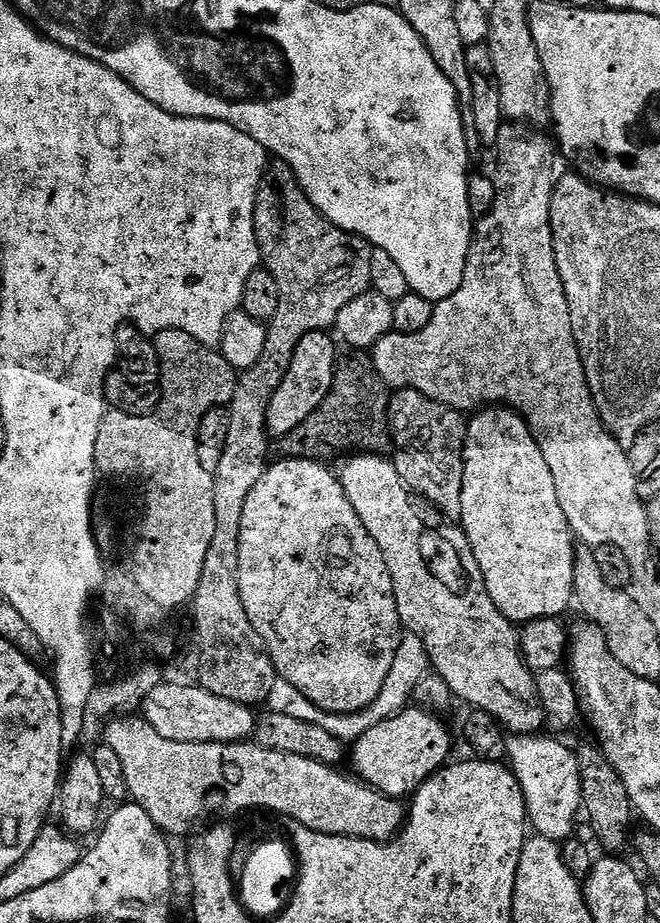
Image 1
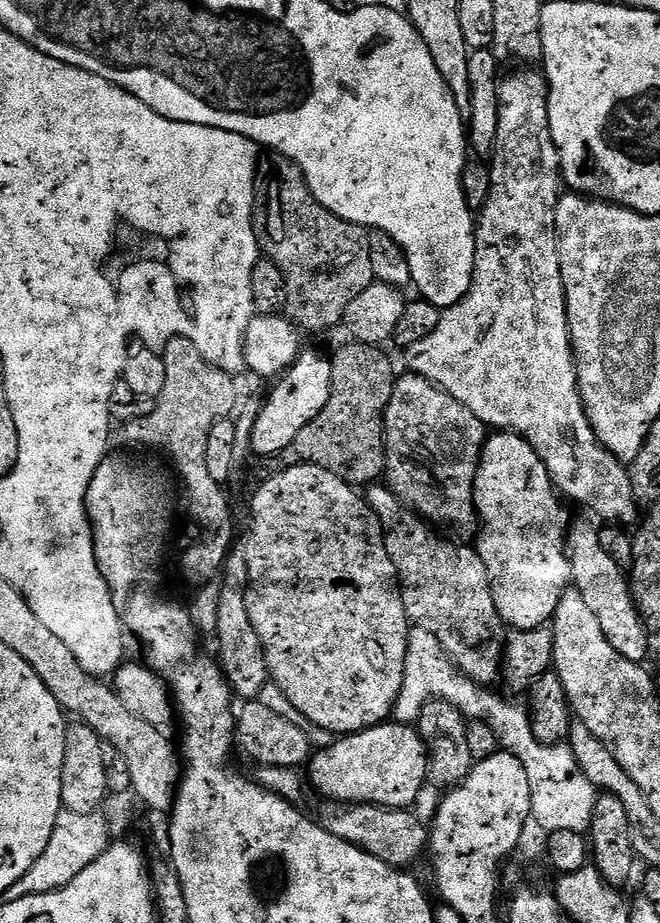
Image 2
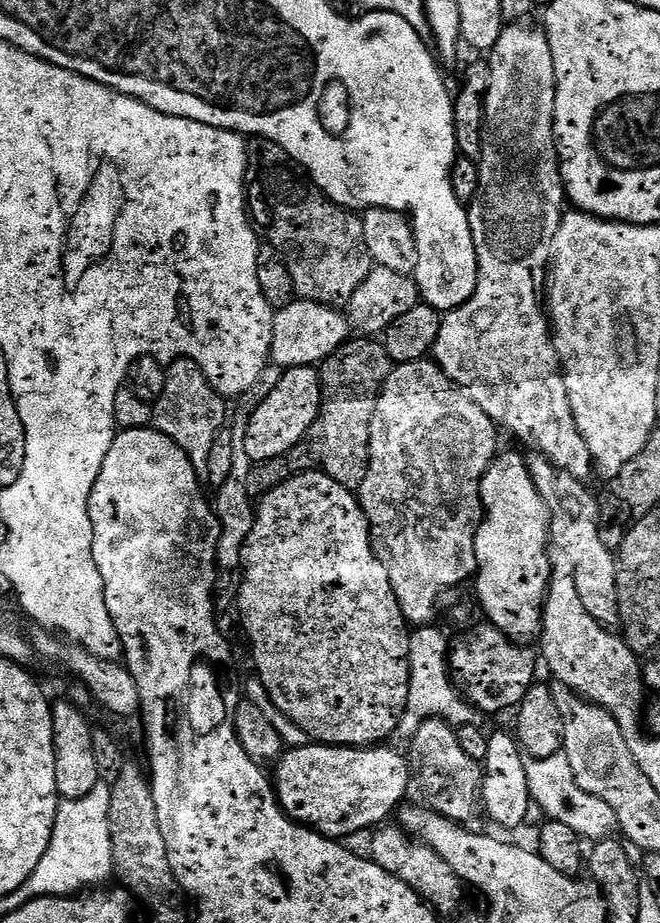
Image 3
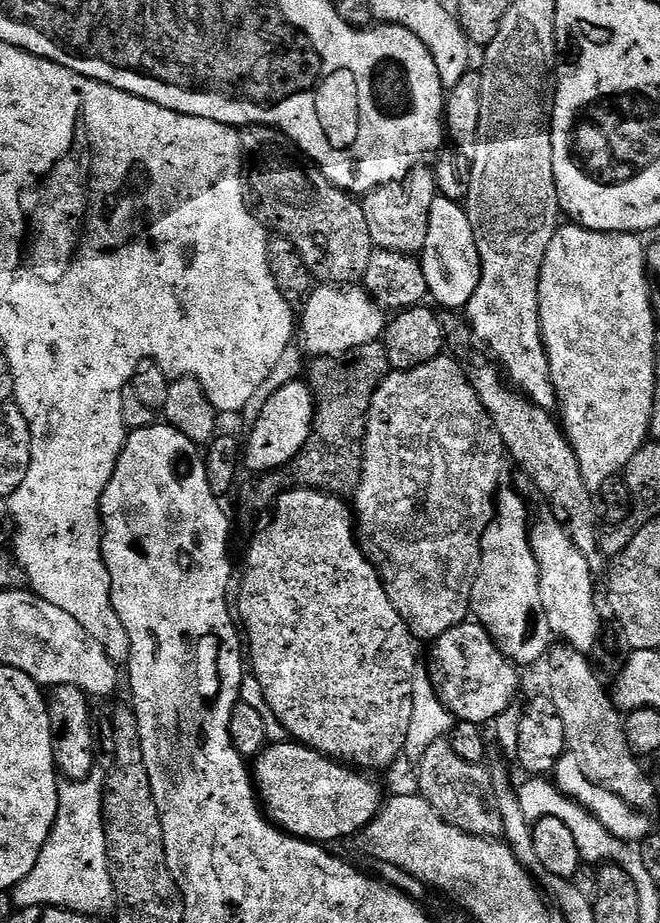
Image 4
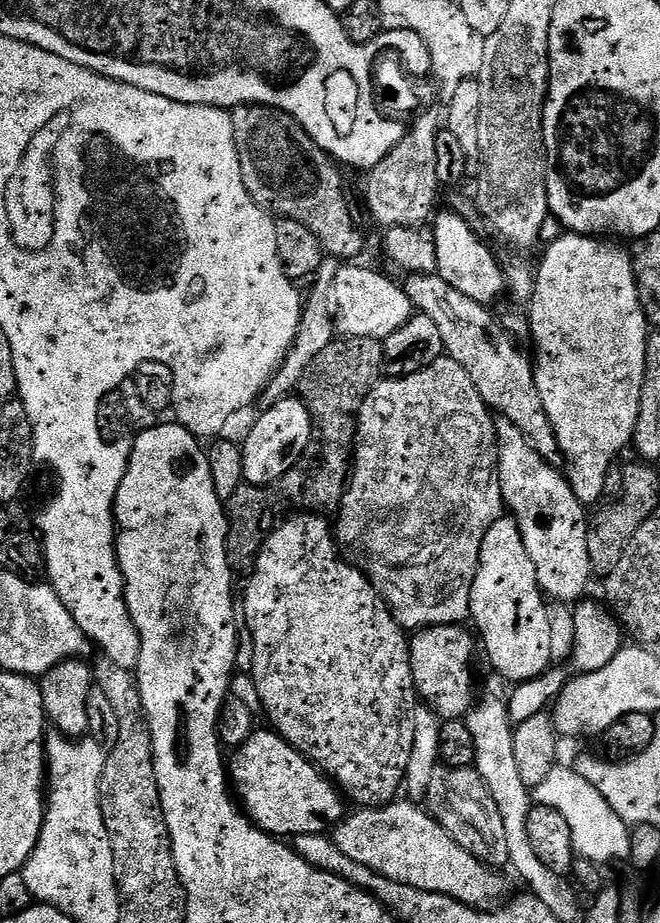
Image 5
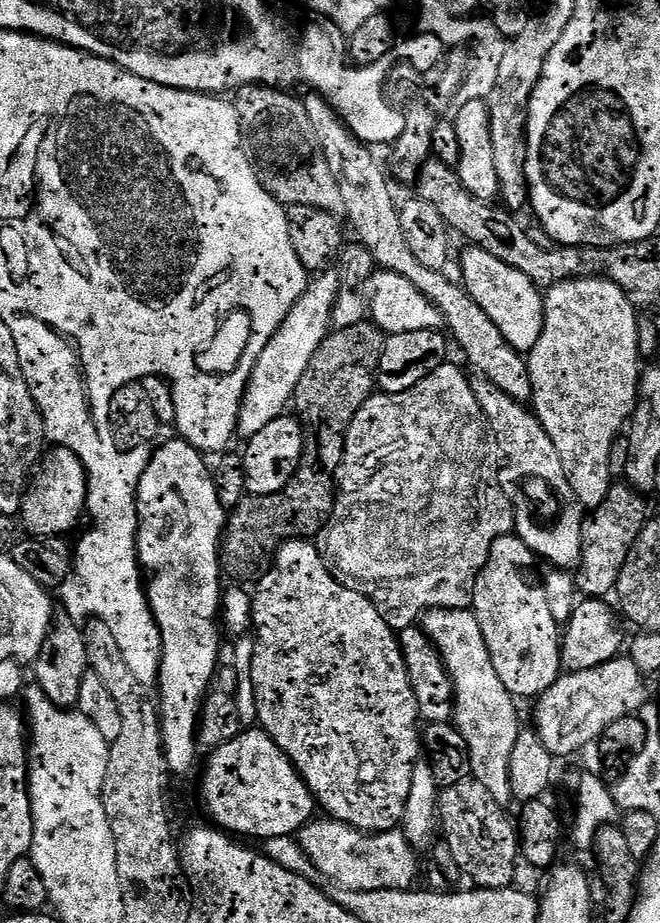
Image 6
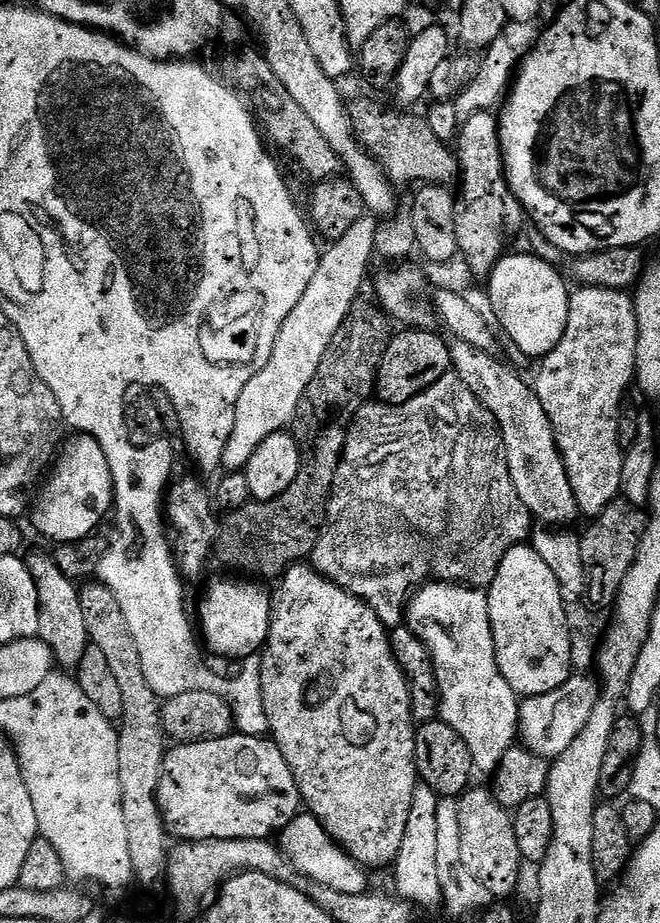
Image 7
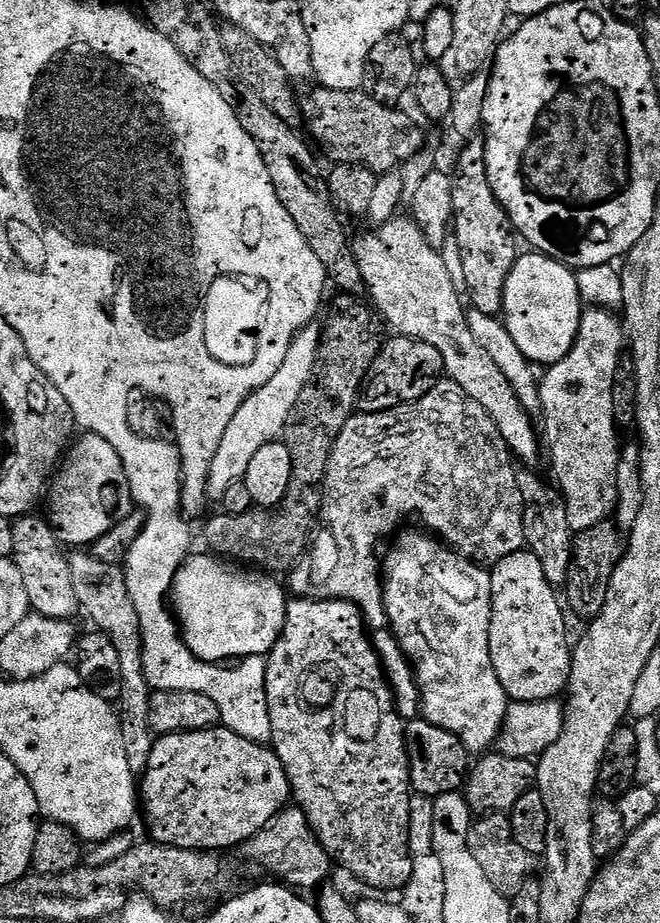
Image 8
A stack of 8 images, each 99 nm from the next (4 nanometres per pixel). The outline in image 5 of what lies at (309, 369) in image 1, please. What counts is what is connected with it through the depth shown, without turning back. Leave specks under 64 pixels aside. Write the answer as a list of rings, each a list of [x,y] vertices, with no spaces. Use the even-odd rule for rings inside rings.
[[[299,398],[280,399],[270,409],[259,413],[256,425],[242,440],[244,449],[244,478],[257,489],[281,480],[299,460],[305,459],[308,443],[313,443],[312,415],[303,400]]]

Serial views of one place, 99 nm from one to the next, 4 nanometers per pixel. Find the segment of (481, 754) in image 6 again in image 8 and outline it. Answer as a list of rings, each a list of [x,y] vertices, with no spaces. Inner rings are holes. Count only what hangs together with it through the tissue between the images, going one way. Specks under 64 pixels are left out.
[[[427,531],[403,532],[395,537],[396,545],[393,546],[388,560],[386,556],[382,564],[384,601],[392,632],[415,669],[422,699],[423,719],[459,736],[462,743],[468,747],[469,753],[487,753],[500,735],[500,728],[504,725],[510,703],[502,682],[498,682],[498,674],[490,658],[491,571],[461,556]]]

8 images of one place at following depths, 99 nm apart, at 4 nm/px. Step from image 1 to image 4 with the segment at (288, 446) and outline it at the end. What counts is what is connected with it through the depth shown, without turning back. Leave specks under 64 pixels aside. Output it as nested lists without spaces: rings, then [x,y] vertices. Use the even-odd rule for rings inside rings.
[[[383,343],[363,344],[349,352],[337,356],[322,356],[311,361],[306,372],[306,380],[312,389],[312,399],[316,401],[316,416],[312,419],[312,433],[306,446],[292,459],[291,464],[277,468],[275,472],[265,472],[239,485],[240,508],[246,515],[255,512],[267,513],[275,505],[276,499],[289,488],[316,488],[320,492],[329,492],[331,496],[341,498],[355,497],[360,485],[360,467],[364,464],[364,431],[368,425],[368,411],[372,405],[372,395],[384,377],[388,375],[390,365]]]

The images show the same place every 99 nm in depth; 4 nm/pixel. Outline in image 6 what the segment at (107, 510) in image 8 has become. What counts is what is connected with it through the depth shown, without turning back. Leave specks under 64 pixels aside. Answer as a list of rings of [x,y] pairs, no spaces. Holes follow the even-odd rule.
[[[56,446],[41,459],[38,471],[31,477],[18,516],[23,531],[25,528],[28,531],[25,533],[33,537],[64,536],[79,522],[80,516],[82,520],[87,507],[88,472],[84,464],[69,448]]]

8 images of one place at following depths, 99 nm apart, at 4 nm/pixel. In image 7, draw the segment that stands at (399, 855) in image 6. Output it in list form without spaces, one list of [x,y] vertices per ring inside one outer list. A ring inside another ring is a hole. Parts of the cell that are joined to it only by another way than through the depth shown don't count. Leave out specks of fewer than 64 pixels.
[[[301,814],[293,818],[279,833],[278,843],[281,850],[290,858],[296,871],[309,876],[314,882],[330,886],[330,890],[342,890],[342,894],[362,894],[369,891],[369,873],[364,865],[359,864],[346,849],[332,839],[316,816]]]

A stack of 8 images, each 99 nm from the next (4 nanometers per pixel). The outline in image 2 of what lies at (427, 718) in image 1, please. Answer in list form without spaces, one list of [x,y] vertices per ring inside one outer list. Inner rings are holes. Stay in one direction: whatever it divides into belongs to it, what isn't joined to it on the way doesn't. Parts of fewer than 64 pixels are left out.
[[[385,722],[361,732],[341,735],[328,748],[313,751],[306,780],[320,796],[340,806],[373,804],[379,808],[407,808],[420,796],[428,778],[428,748],[410,724]]]

